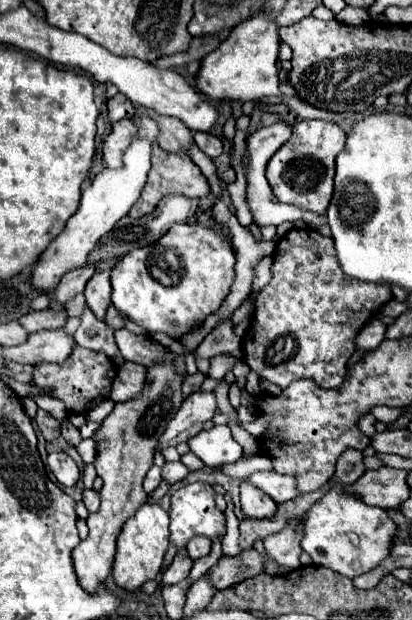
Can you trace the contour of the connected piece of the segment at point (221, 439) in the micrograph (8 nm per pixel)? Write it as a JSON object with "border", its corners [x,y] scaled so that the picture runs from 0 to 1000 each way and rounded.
{"border":[[[515,687],[510,694],[481,697],[471,706],[456,710],[461,726],[500,748],[500,752],[539,752],[573,745],[592,726],[563,706],[553,687]]]}

